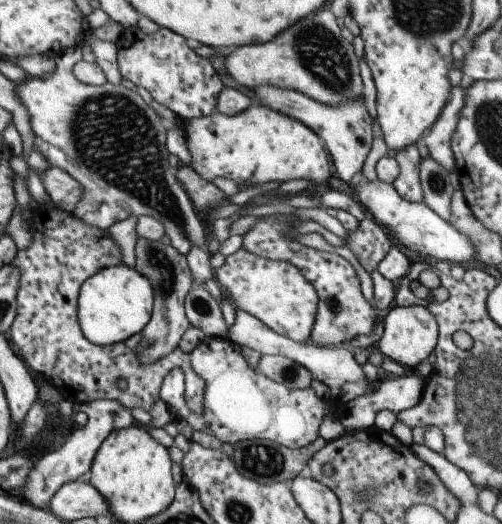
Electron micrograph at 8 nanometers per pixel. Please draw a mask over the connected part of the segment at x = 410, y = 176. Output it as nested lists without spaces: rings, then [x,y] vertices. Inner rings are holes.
[[[413,144],[404,146],[396,156],[396,162],[400,166],[400,176],[391,184],[396,192],[410,202],[422,204],[425,202],[425,193],[421,186],[419,176],[420,153]]]

